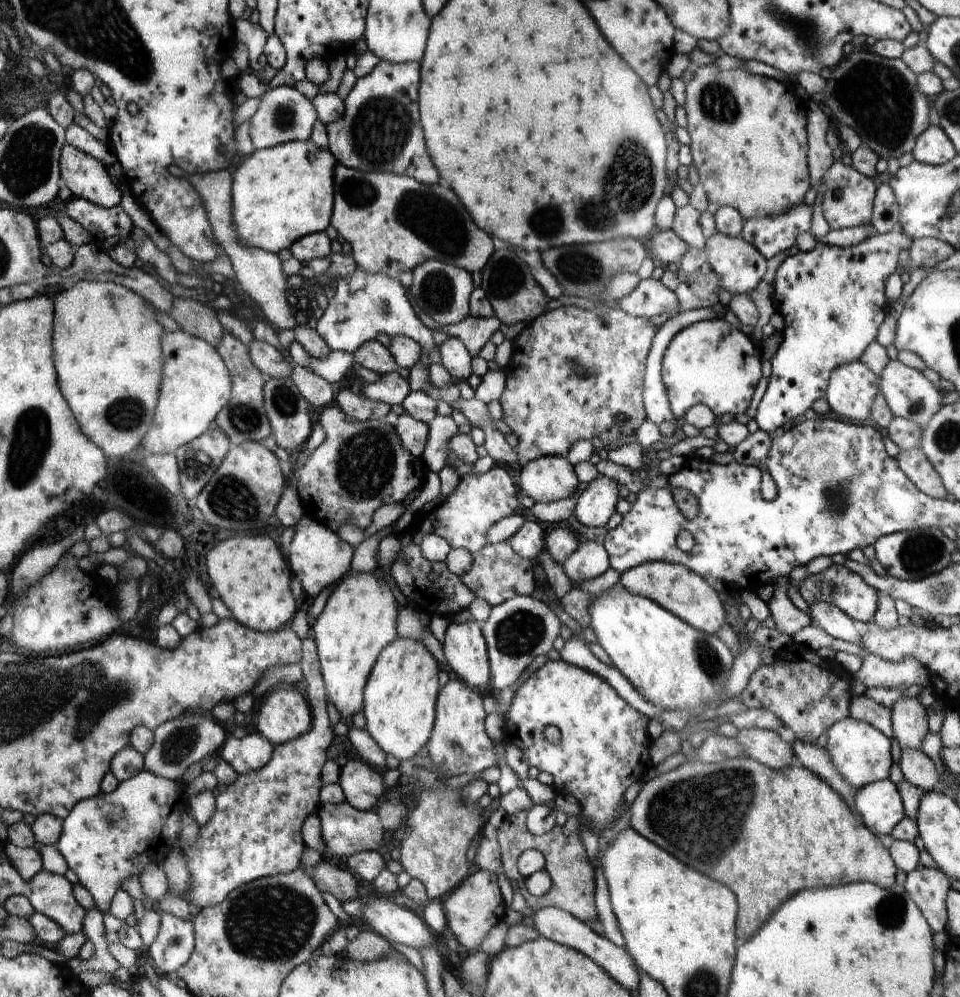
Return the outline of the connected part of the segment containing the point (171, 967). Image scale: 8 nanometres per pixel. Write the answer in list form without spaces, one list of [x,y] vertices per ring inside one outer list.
[[[161,914],[160,921],[158,937],[144,952],[159,974],[174,977],[176,970],[184,966],[193,954],[193,925],[172,914]]]

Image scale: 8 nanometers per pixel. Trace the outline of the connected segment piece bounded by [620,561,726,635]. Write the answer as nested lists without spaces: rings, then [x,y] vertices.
[[[661,561],[646,562],[622,573],[620,580],[620,586],[630,594],[650,598],[689,626],[705,634],[716,635],[726,624],[725,603],[720,600],[717,591],[706,582],[706,579],[684,566]]]

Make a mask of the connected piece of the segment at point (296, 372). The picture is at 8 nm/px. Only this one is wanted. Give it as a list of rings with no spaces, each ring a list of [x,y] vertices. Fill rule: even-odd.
[[[294,364],[289,378],[313,410],[318,411],[334,403],[334,390],[331,384],[308,369]]]

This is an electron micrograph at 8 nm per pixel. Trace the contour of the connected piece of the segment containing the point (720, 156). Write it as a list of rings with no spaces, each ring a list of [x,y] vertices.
[[[709,63],[705,66],[698,66],[693,71],[693,78],[686,85],[686,104],[684,110],[688,117],[688,130],[690,134],[690,153],[693,164],[698,170],[700,183],[704,186],[709,202],[714,202],[718,206],[732,206],[740,212],[743,219],[756,218],[756,216],[778,216],[784,214],[790,208],[796,209],[798,204],[804,202],[804,195],[810,190],[810,174],[807,166],[807,130],[806,130],[806,105],[805,101],[799,99],[791,85],[782,84],[772,78],[751,74],[744,69],[722,70],[716,64]]]

